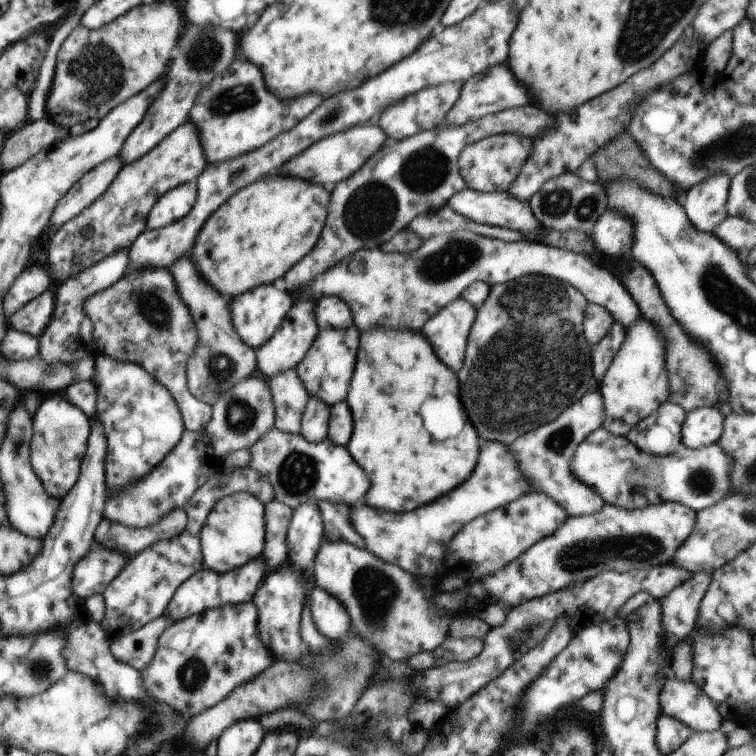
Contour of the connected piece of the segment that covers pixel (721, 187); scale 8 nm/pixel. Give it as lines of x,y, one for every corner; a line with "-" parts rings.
716,173
687,190
683,207
694,230
714,234
715,228
729,216
726,203
730,185
730,176

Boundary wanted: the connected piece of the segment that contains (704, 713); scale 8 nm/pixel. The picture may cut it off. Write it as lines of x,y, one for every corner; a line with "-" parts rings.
669,679
659,695
660,711
696,732
721,730
723,717
700,686

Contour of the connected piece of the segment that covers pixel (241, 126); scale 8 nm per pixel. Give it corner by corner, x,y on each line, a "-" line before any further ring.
239,57
231,62
224,74
203,86
190,109
189,121
199,131
199,143
203,146
207,164
213,165
259,149
306,118
320,102
322,98
318,94
278,100
266,90
256,65

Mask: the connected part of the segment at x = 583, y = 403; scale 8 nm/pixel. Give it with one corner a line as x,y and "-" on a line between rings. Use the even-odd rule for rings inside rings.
588,392
580,398
574,406
566,408
552,424
544,424
524,436
520,436
512,446
512,458
520,468
520,478
530,484
530,488
538,493
546,494
560,502
570,516
582,516
600,512
603,499
590,486
580,482
576,474
572,474
572,456
578,446
591,436
598,428
602,427
605,420
605,409
601,392

